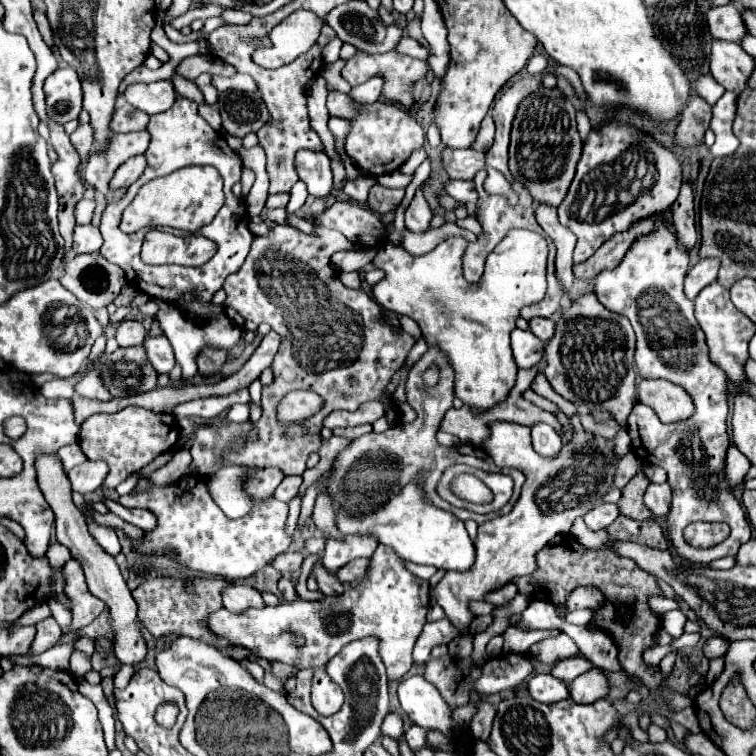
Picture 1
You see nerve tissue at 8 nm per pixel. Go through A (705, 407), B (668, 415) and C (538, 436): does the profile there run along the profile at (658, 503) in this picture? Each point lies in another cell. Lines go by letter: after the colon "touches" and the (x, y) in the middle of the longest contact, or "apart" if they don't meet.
A: touches (671, 497)
B: apart
C: apart

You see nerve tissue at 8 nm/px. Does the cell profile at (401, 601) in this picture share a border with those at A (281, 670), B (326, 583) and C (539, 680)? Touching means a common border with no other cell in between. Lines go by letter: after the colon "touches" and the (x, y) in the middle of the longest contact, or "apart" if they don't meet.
A: touches (286, 664)
B: touches (335, 594)
C: apart

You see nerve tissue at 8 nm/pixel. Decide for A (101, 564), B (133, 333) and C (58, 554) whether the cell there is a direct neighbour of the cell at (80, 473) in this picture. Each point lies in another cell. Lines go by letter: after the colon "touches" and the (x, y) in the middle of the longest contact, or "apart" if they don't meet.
A: touches (69, 481)
B: apart
C: apart

